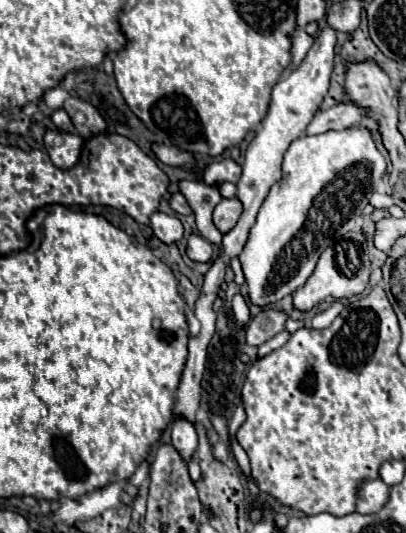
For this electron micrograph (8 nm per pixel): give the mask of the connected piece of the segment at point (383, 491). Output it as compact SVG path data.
M377 478L377 480L369 480L359 488L359 496L357 496L357 512L359 514L371 514L371 512L379 512L379 508L383 508L383 504L387 502L389 496L389 486Z

